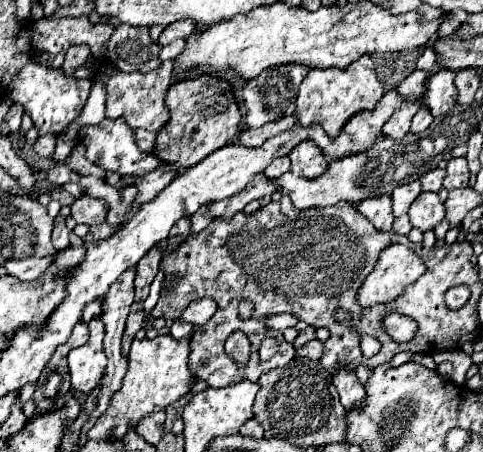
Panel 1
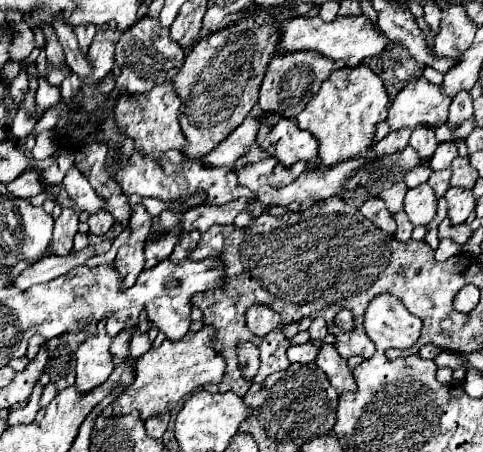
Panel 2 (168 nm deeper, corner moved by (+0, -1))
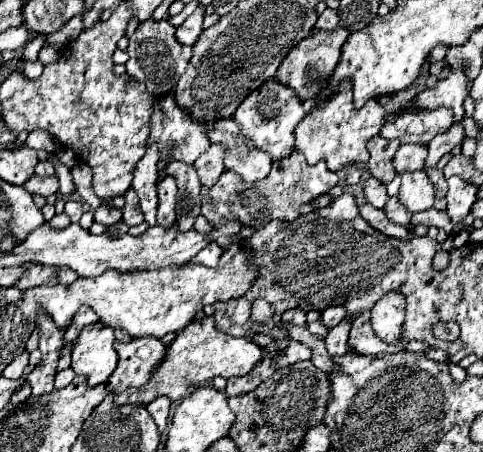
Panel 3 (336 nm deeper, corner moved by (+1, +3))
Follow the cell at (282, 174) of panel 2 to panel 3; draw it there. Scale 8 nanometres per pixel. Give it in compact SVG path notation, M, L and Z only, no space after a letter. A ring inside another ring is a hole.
M292 152L286 158L274 160L272 170L260 182L254 182L250 192L250 184L244 182L234 172L224 172L216 186L202 188L202 216L208 218L212 226L222 226L224 220L238 220L242 226L264 228L270 220L296 220L302 212L300 206L312 202L314 198L326 194L330 188L338 184L338 176L326 168L324 162L316 166L308 166L300 152Z

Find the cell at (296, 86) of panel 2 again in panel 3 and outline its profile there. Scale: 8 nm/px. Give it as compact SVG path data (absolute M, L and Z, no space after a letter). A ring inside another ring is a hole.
M336 26L336 28L330 30L330 32L314 32L312 36L304 38L304 40L284 58L284 62L282 62L280 68L278 68L276 80L282 82L282 84L286 84L286 86L290 86L290 88L294 88L302 102L316 98L316 96L324 90L324 86L326 86L326 84L318 84L318 82L328 80L328 78L332 76L332 72L334 72L334 68L336 68L336 64L338 64L338 60L340 60L342 46L344 46L346 38L348 38L348 30L344 30L344 28L340 28L340 26Z

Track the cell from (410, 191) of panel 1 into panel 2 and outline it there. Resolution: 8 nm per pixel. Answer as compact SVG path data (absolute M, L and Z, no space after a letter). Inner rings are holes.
M399 182L399 184L393 184L389 190L381 192L379 198L383 198L385 204L387 204L387 210L389 210L391 214L395 214L395 212L403 210L403 198L405 198L405 192L407 192L407 190L409 190L409 188L407 188L403 182Z

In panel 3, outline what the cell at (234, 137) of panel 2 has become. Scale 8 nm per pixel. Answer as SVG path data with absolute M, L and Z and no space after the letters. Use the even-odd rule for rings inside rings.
M212 144L210 150L204 152L204 156L200 156L194 164L194 168L198 170L198 178L202 182L202 186L214 186L216 178L220 178L220 174L224 172L224 148L218 144Z

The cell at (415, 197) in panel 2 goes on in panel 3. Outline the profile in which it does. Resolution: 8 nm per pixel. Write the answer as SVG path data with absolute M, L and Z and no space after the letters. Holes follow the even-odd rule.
M424 170L420 172L402 172L400 174L400 204L410 212L422 212L432 208L434 204L434 186L428 180L428 174Z

